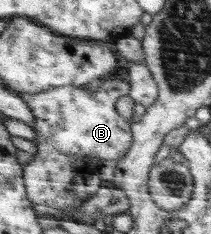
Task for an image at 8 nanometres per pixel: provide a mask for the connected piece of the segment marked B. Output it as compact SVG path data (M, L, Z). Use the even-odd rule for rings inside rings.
M123 73L112 76L111 79L101 81L96 85L95 91L85 91L83 87L63 86L55 89L43 91L41 93L21 93L18 94L27 104L31 114L33 114L33 130L36 138L36 153L33 161L26 164L24 171L26 180L27 196L33 203L37 205L45 205L57 209L77 208L81 206L81 199L77 199L77 195L69 193L71 181L74 177L78 177L80 173L87 174L97 173L97 169L105 163L105 161L118 161L130 151L133 144L133 123L126 121L116 110L115 104L118 99L123 96L130 95L129 81ZM74 161L84 163L85 167L81 167L74 171L72 168Z

